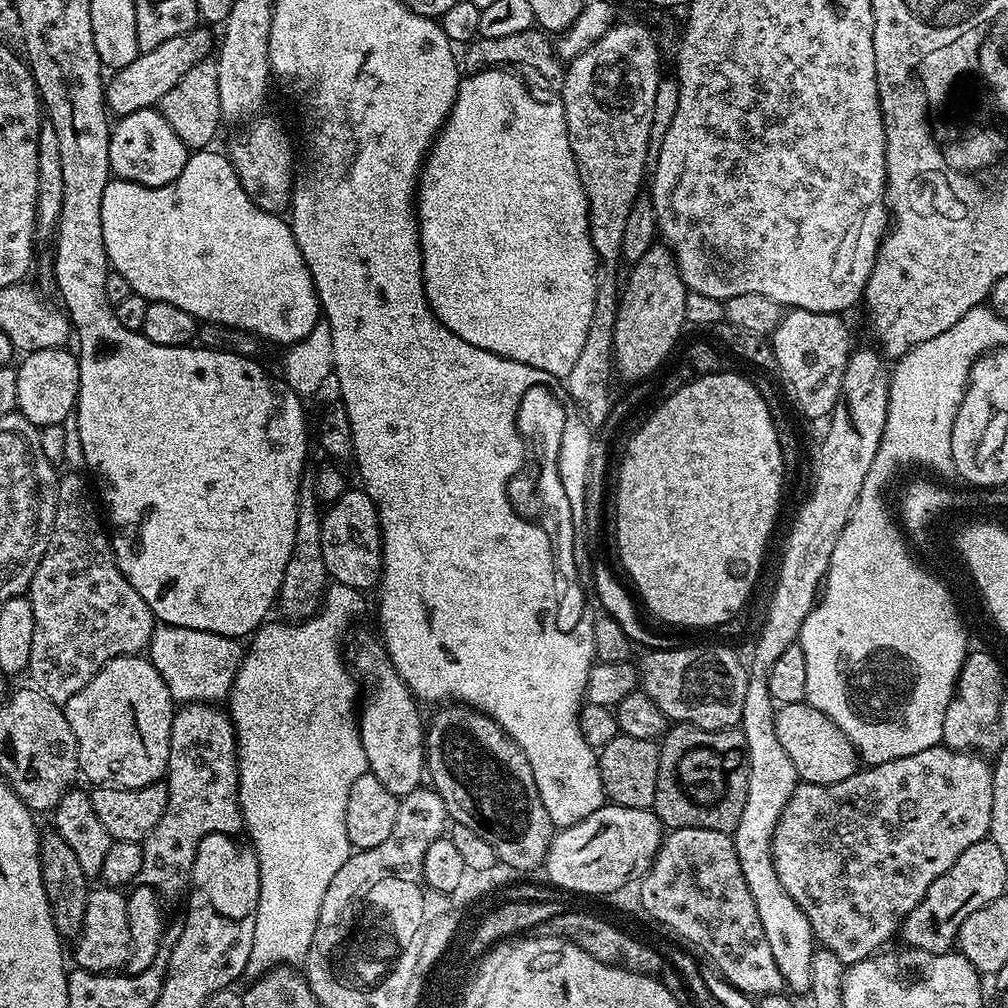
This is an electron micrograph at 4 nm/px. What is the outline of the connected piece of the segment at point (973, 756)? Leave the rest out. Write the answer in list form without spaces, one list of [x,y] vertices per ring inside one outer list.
[[[937,746],[930,750],[918,750],[918,754],[906,754],[906,758],[894,758],[890,762],[861,767],[853,776],[842,782],[797,783],[794,794],[790,802],[786,802],[778,818],[778,826],[772,835],[772,861],[774,870],[778,874],[778,882],[782,882],[786,894],[790,894],[794,902],[798,902],[802,914],[806,914],[812,927],[812,935],[819,947],[834,950],[834,954],[838,954],[838,958],[842,958],[846,966],[862,962],[867,956],[877,955],[887,945],[884,943],[891,936],[895,937],[899,933],[900,925],[910,914],[910,910],[914,910],[914,906],[922,902],[926,890],[930,890],[930,886],[934,886],[934,882],[942,878],[942,874],[946,874],[946,870],[950,870],[954,862],[958,862],[959,856],[970,846],[974,846],[974,842],[988,836],[994,806],[994,790],[992,789],[992,764],[984,760],[987,759],[983,755],[972,750]]]

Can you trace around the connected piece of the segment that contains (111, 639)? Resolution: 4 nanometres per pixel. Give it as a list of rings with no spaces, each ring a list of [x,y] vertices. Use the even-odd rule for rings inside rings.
[[[76,470],[61,475],[56,486],[55,520],[48,536],[42,562],[35,571],[28,591],[34,614],[32,651],[26,671],[31,687],[55,704],[63,705],[101,669],[106,662],[120,656],[135,656],[147,649],[152,631],[158,627],[150,606],[134,590],[113,554],[111,539],[99,520],[88,484]]]

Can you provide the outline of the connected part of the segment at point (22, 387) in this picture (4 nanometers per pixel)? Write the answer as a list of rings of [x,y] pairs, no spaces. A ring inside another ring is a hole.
[[[63,347],[29,352],[16,368],[16,408],[39,429],[63,424],[66,414],[76,407],[76,399],[80,396],[80,362],[75,351],[68,351]]]

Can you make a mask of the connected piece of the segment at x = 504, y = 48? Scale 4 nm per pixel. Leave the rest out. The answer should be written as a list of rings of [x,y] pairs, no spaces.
[[[534,26],[530,30],[522,30],[522,34],[510,34],[507,38],[486,38],[485,36],[480,36],[472,40],[467,45],[466,50],[468,50],[468,53],[462,56],[462,64],[469,73],[484,72],[488,68],[499,68],[514,72],[522,83],[528,87],[528,93],[534,98],[538,98],[538,102],[555,104],[559,101],[560,91],[564,85],[565,65],[560,57],[556,55],[556,50],[549,33],[541,30],[539,27]]]

